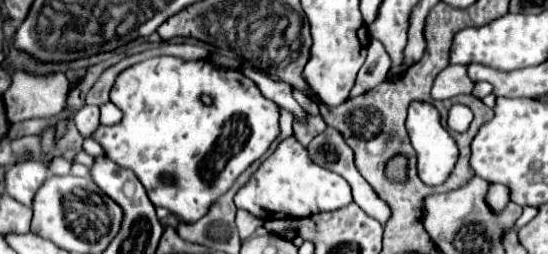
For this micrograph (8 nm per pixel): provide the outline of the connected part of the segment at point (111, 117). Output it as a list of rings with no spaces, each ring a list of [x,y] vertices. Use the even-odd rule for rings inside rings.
[[[112,102],[104,104],[100,110],[102,110],[102,118],[100,120],[102,120],[104,126],[112,126],[112,124],[118,124],[122,120],[122,110],[118,106],[114,106]]]

